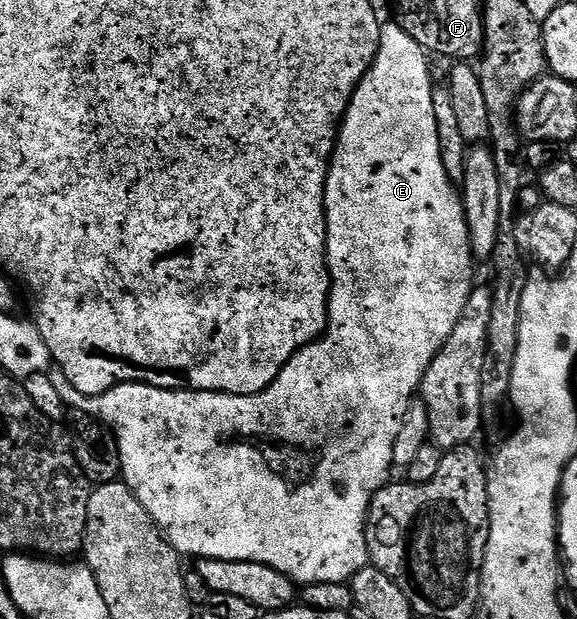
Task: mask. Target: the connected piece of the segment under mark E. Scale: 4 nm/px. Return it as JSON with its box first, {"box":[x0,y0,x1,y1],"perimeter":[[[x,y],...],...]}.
{"box":[49,22,477,586],"perimeter":[[[394,22],[384,23],[379,33],[379,53],[375,55],[375,61],[371,64],[371,69],[363,75],[363,80],[357,86],[357,90],[353,94],[353,98],[349,102],[347,112],[343,116],[343,123],[337,129],[337,139],[335,141],[335,152],[331,155],[331,169],[327,171],[327,185],[325,186],[325,210],[327,211],[327,269],[333,277],[333,298],[327,307],[327,331],[315,341],[314,344],[305,346],[298,352],[288,364],[281,370],[281,374],[270,384],[264,392],[258,392],[252,396],[230,396],[224,392],[192,392],[190,390],[172,390],[170,388],[154,388],[148,384],[119,384],[115,388],[110,388],[105,394],[100,396],[86,396],[81,394],[81,390],[77,390],[73,386],[73,382],[69,382],[69,378],[65,378],[65,374],[60,368],[52,367],[49,375],[53,386],[57,386],[58,392],[61,394],[63,403],[75,408],[87,418],[98,418],[104,425],[109,426],[113,433],[118,446],[119,457],[121,458],[122,483],[127,485],[128,490],[137,498],[137,502],[141,502],[141,506],[145,506],[145,510],[153,518],[168,542],[175,547],[175,551],[180,557],[195,556],[199,560],[228,560],[229,562],[257,562],[269,566],[273,570],[277,570],[281,574],[291,577],[296,585],[306,586],[316,584],[317,582],[347,582],[352,576],[355,576],[365,567],[368,567],[369,557],[367,554],[367,512],[371,508],[371,499],[378,494],[379,489],[388,483],[387,471],[393,468],[393,442],[397,442],[397,434],[401,434],[401,426],[405,414],[409,410],[411,401],[416,399],[417,393],[420,391],[423,383],[423,375],[427,373],[427,368],[433,362],[433,358],[438,352],[443,351],[448,333],[452,332],[457,326],[461,310],[466,309],[469,298],[473,291],[473,283],[471,279],[475,276],[475,267],[477,261],[471,252],[471,243],[469,242],[469,226],[465,222],[465,210],[463,209],[463,197],[460,189],[452,184],[449,174],[445,174],[445,162],[441,162],[441,142],[437,138],[437,114],[433,114],[433,94],[435,88],[431,84],[431,72],[427,69],[428,53],[424,52],[423,47],[417,42],[413,42],[413,38],[409,38],[409,34],[405,34],[405,30],[401,30],[398,24]]]}

